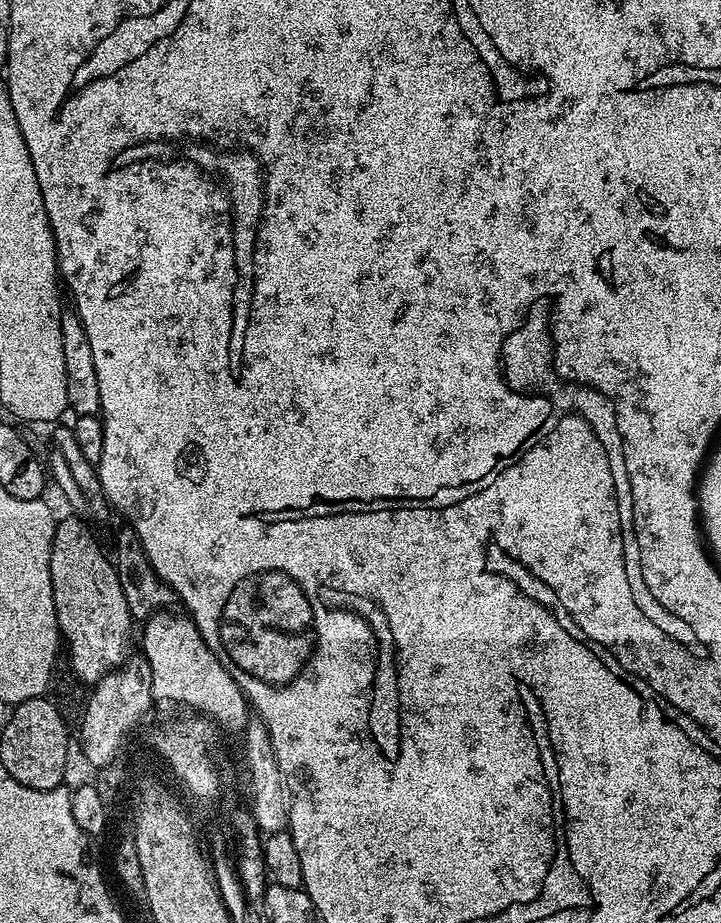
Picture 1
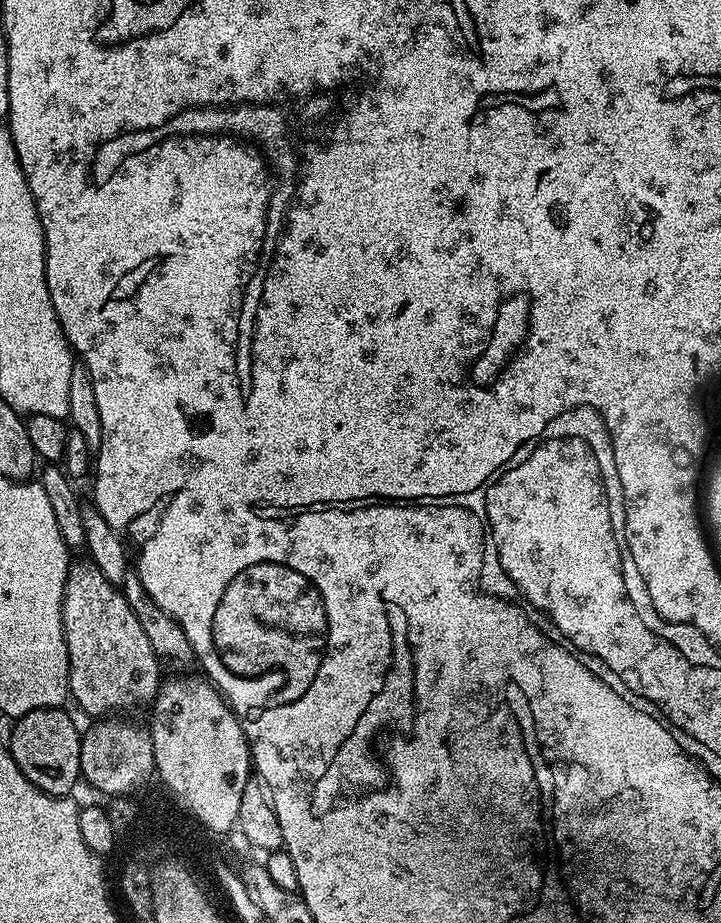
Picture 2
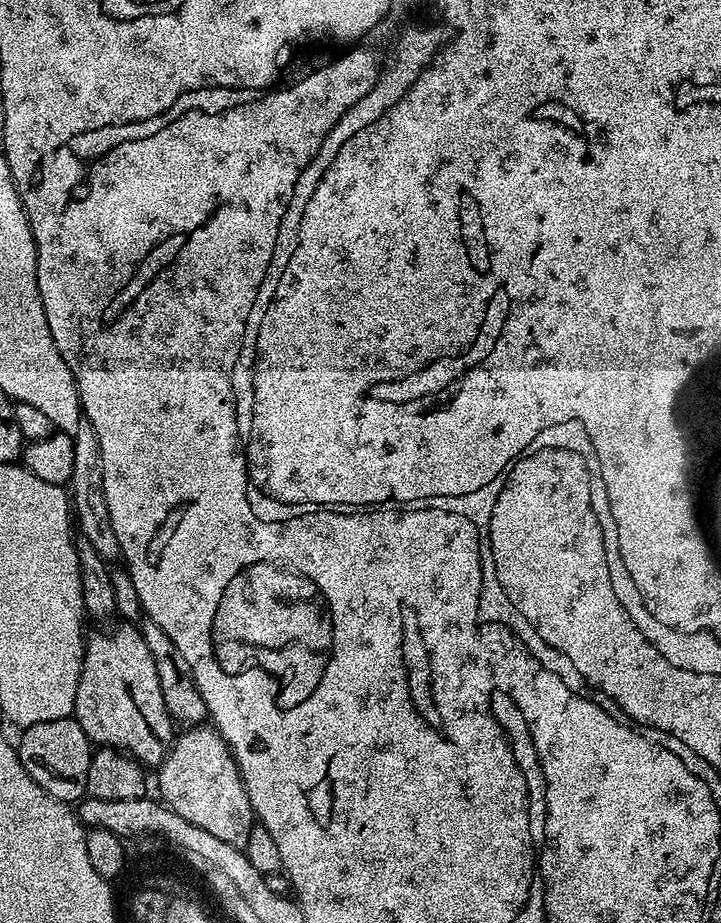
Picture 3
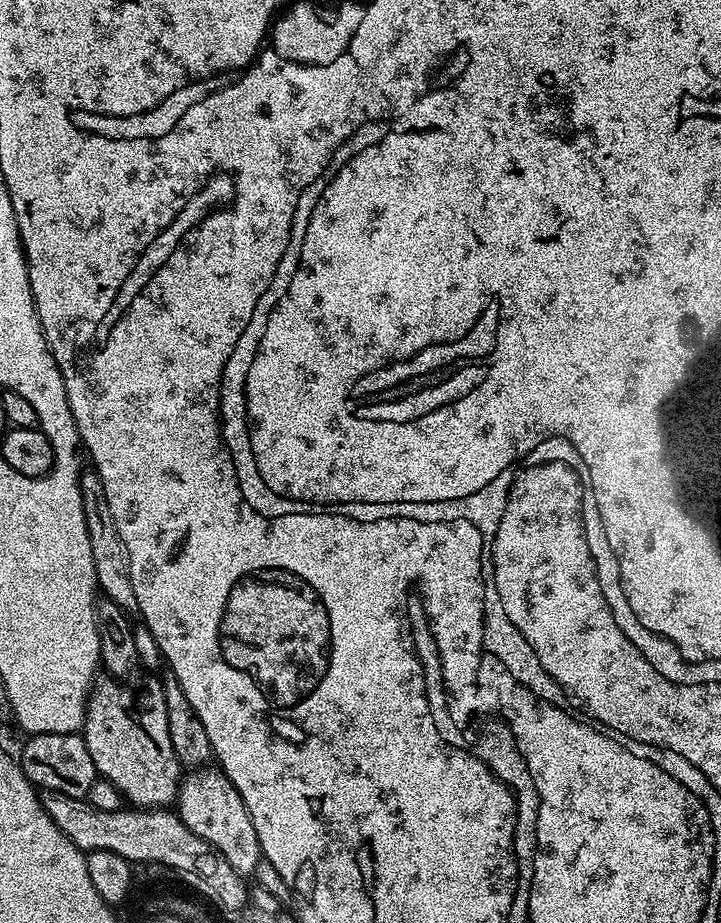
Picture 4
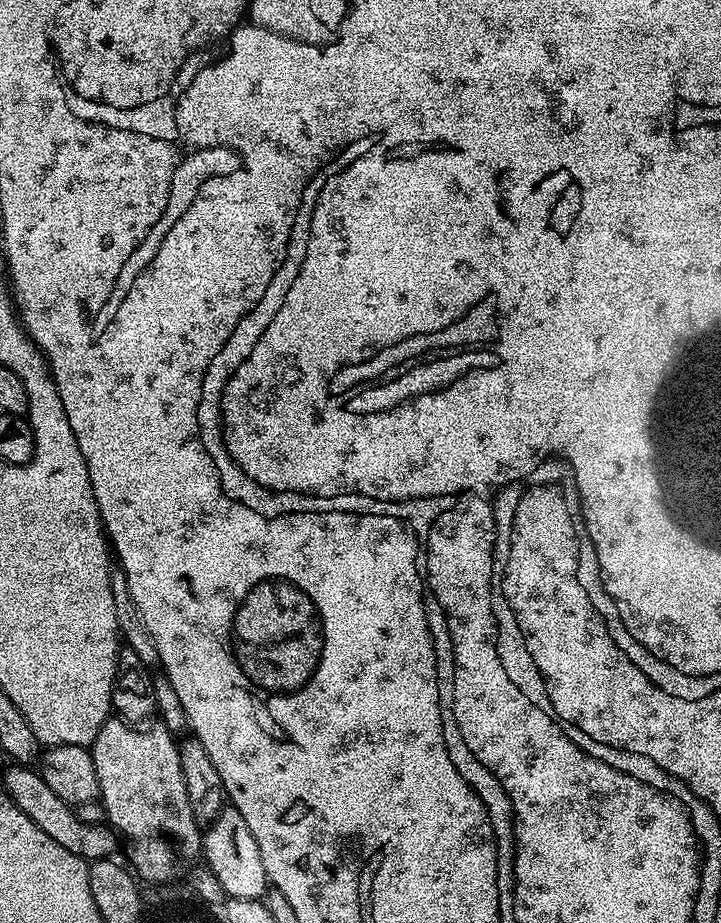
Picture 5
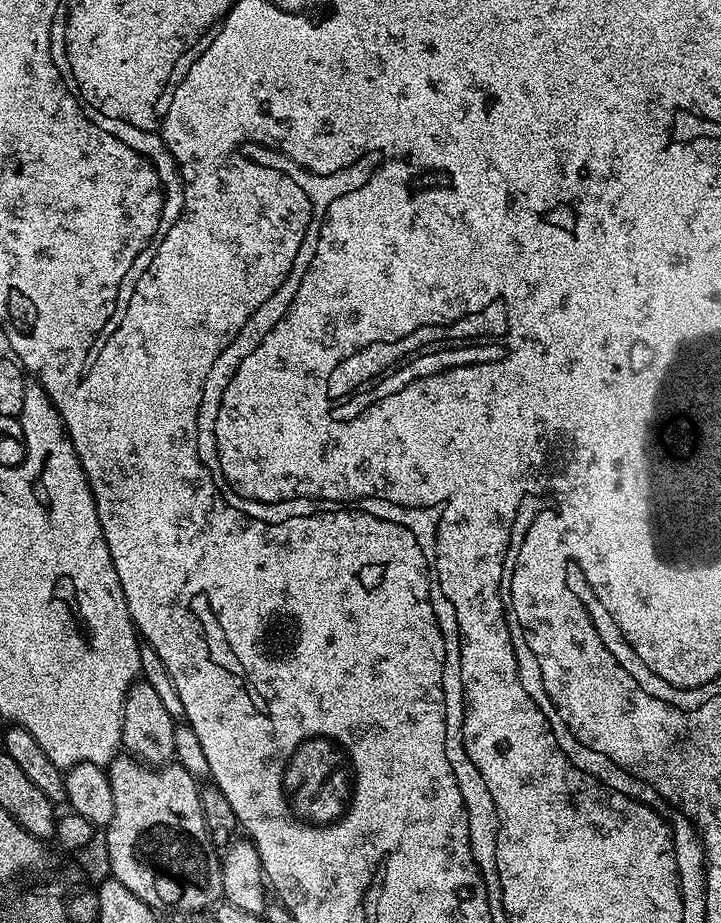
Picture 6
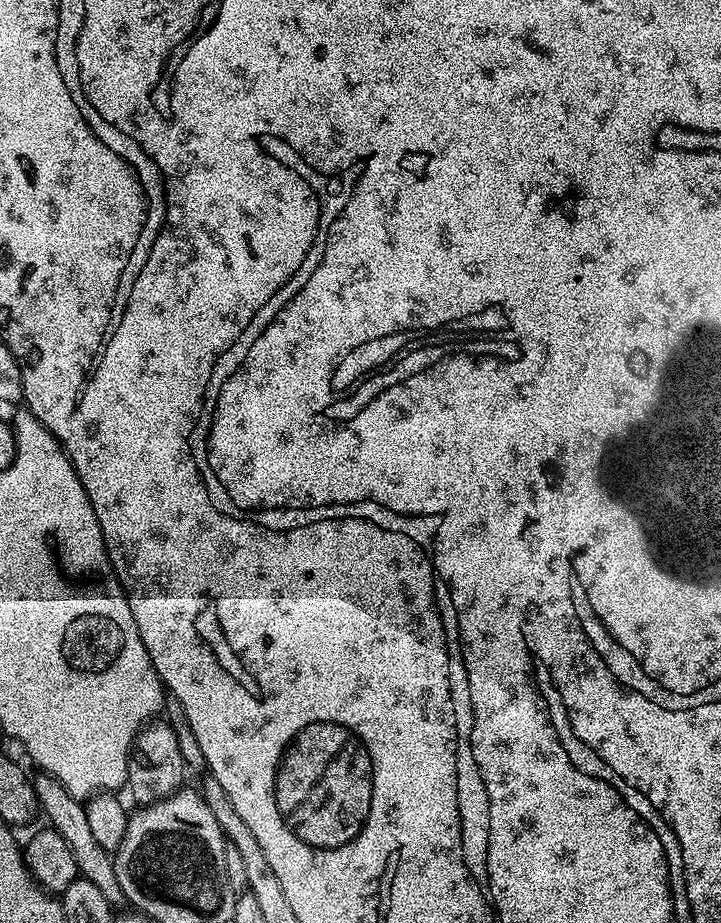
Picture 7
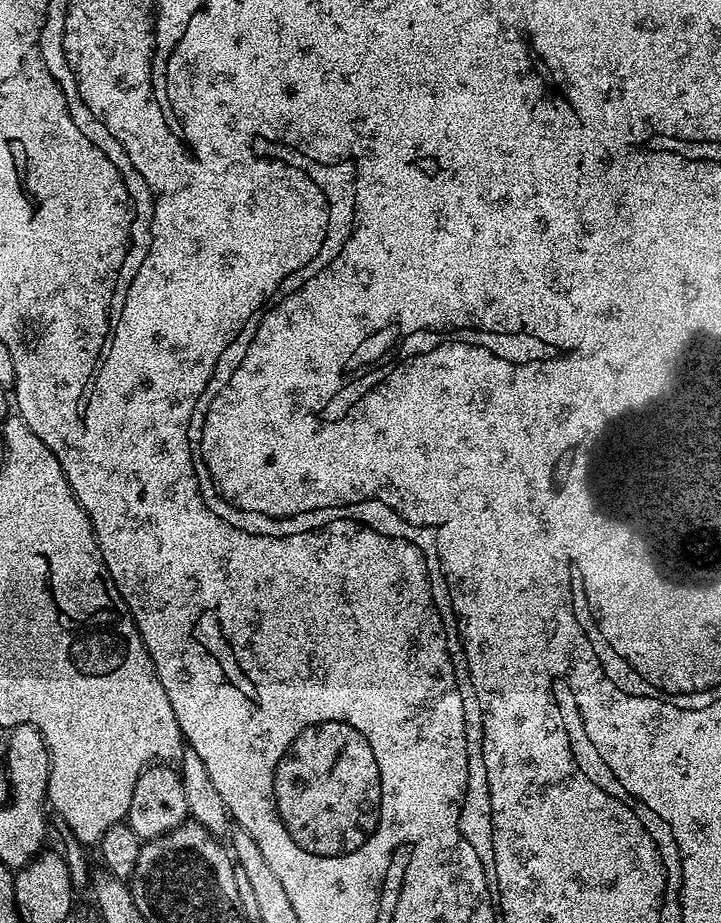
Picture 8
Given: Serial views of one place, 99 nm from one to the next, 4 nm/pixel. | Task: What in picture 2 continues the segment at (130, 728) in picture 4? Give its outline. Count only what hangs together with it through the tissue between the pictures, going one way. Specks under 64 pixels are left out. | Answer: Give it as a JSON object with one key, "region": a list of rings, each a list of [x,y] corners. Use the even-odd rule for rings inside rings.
{"region":[[[91,562],[73,563],[68,570],[64,601],[62,602],[62,622],[68,650],[68,690],[71,699],[92,718],[112,718],[117,714],[132,714],[139,708],[147,709],[160,692],[162,661],[156,655],[154,646],[146,639],[146,633],[134,618],[134,610],[126,602],[123,591],[111,584]]]}

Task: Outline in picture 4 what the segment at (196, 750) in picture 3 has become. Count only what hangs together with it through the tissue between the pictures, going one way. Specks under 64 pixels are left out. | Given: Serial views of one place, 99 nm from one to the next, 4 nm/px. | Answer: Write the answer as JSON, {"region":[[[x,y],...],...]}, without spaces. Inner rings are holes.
{"region":[[[205,766],[189,771],[180,781],[178,793],[178,815],[184,825],[210,847],[234,869],[239,876],[248,878],[255,873],[261,860],[258,834],[254,834],[254,822],[242,802],[242,794],[234,790],[230,778],[216,766]]]}

